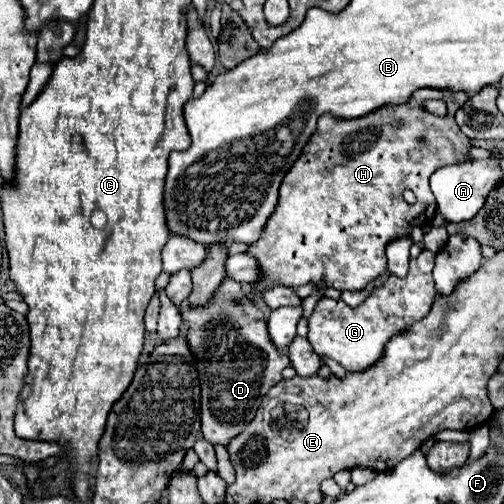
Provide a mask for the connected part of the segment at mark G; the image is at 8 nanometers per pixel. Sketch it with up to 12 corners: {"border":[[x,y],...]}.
{"border":[[435,253],[409,261],[357,307],[323,297],[315,353],[359,373],[429,313]]}

